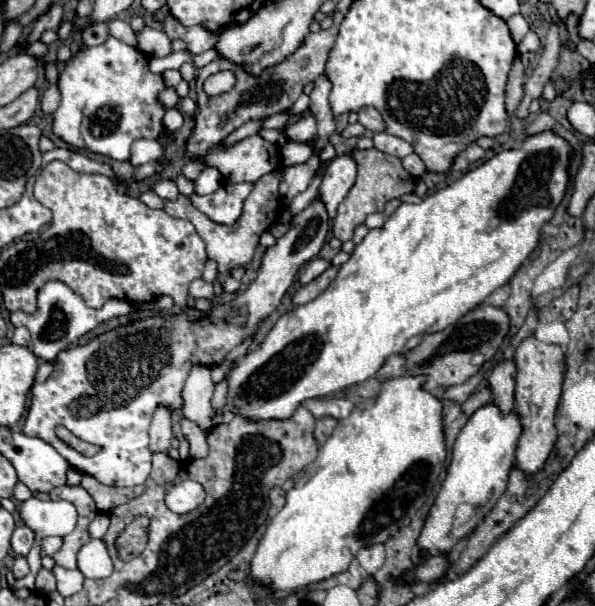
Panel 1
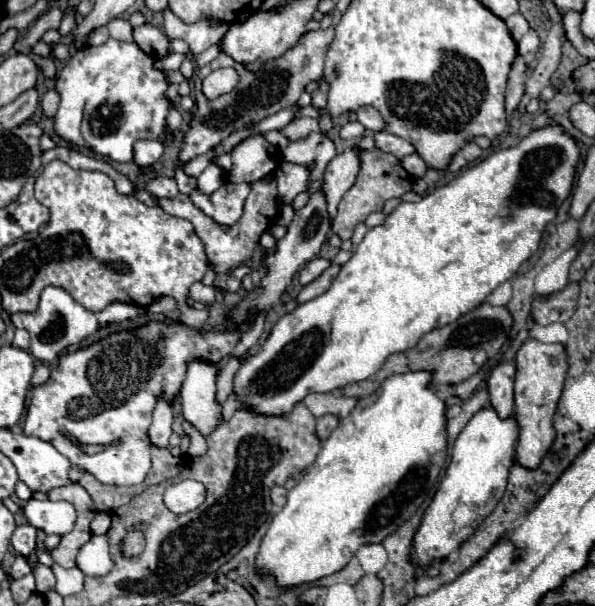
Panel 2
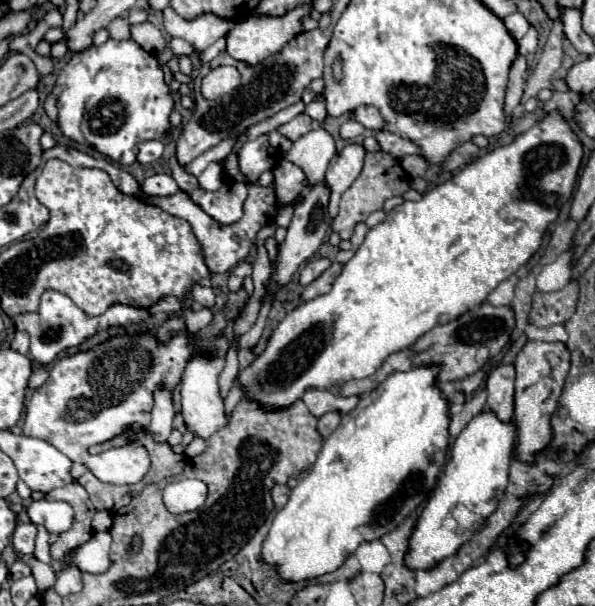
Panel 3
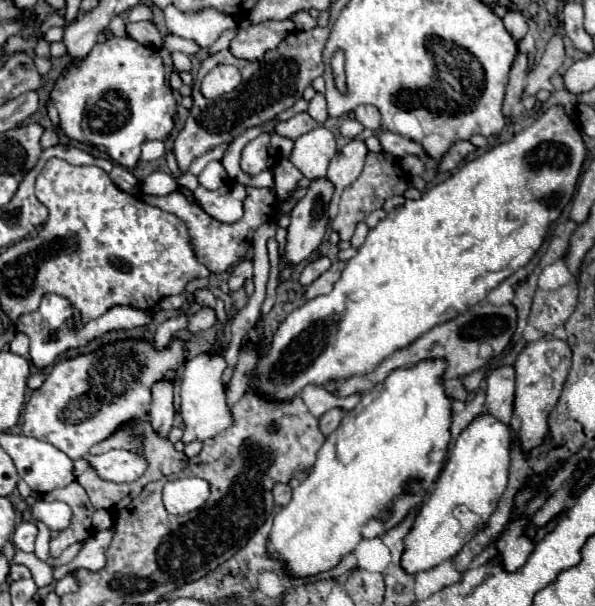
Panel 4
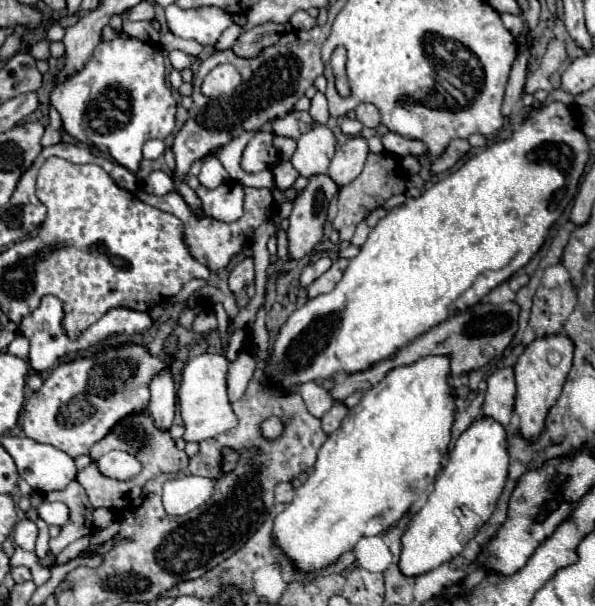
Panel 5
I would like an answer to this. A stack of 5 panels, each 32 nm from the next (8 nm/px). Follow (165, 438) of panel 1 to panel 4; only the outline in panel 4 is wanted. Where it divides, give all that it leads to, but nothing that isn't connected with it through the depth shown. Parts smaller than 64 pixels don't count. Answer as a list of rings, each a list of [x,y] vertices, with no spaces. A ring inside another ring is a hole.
[[[160,380],[152,386],[152,410],[150,424],[160,438],[168,438],[174,420],[174,404],[172,404],[172,384],[168,380]]]

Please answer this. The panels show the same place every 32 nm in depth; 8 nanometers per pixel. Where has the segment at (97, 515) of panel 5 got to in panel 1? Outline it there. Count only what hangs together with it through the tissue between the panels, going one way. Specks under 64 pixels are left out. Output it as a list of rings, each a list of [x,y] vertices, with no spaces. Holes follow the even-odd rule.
[[[98,514],[98,516],[92,520],[92,524],[88,526],[88,534],[90,534],[90,538],[92,538],[92,540],[102,538],[102,536],[106,534],[106,530],[108,530],[108,524],[110,524],[108,516],[106,516],[106,514]]]

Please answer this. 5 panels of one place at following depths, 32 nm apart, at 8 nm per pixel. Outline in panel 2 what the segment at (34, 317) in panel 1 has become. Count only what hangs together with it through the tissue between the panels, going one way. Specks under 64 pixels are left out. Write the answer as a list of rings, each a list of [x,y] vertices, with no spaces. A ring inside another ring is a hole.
[[[46,286],[40,294],[40,304],[36,312],[18,312],[12,316],[12,324],[16,328],[26,328],[30,332],[30,352],[36,360],[52,364],[62,350],[66,350],[72,344],[78,344],[88,334],[96,332],[100,326],[106,326],[110,322],[122,322],[128,318],[136,318],[144,314],[144,308],[126,304],[126,302],[110,302],[102,312],[90,312],[82,304],[78,304],[68,290],[62,286]]]

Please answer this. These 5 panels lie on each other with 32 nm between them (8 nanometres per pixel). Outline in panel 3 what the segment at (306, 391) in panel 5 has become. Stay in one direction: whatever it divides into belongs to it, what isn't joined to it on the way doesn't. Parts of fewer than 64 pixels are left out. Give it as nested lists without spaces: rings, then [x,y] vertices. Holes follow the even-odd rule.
[[[308,390],[302,398],[302,402],[316,418],[320,418],[326,412],[338,412],[340,416],[344,416],[358,404],[358,400],[360,400],[358,396],[344,398],[344,396],[338,396],[332,392],[320,392],[320,390]]]

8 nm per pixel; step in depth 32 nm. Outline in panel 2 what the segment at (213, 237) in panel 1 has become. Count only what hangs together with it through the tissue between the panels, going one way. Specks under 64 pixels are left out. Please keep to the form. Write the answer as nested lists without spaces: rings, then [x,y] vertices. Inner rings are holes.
[[[266,176],[266,178],[260,178],[258,182],[252,184],[252,190],[250,190],[250,194],[246,198],[246,204],[244,204],[244,214],[242,214],[242,218],[234,226],[220,226],[212,218],[206,218],[206,214],[200,212],[186,194],[178,194],[172,200],[162,198],[160,206],[162,206],[162,210],[166,214],[178,216],[178,218],[186,218],[186,220],[192,222],[192,226],[196,228],[196,234],[206,244],[208,262],[216,268],[216,272],[222,274],[222,272],[230,272],[232,268],[236,268],[236,266],[240,266],[240,264],[244,264],[246,260],[252,258],[252,252],[258,246],[260,234],[266,228],[270,228],[268,220],[276,220],[280,202],[278,202],[278,192],[276,192],[276,180]]]

